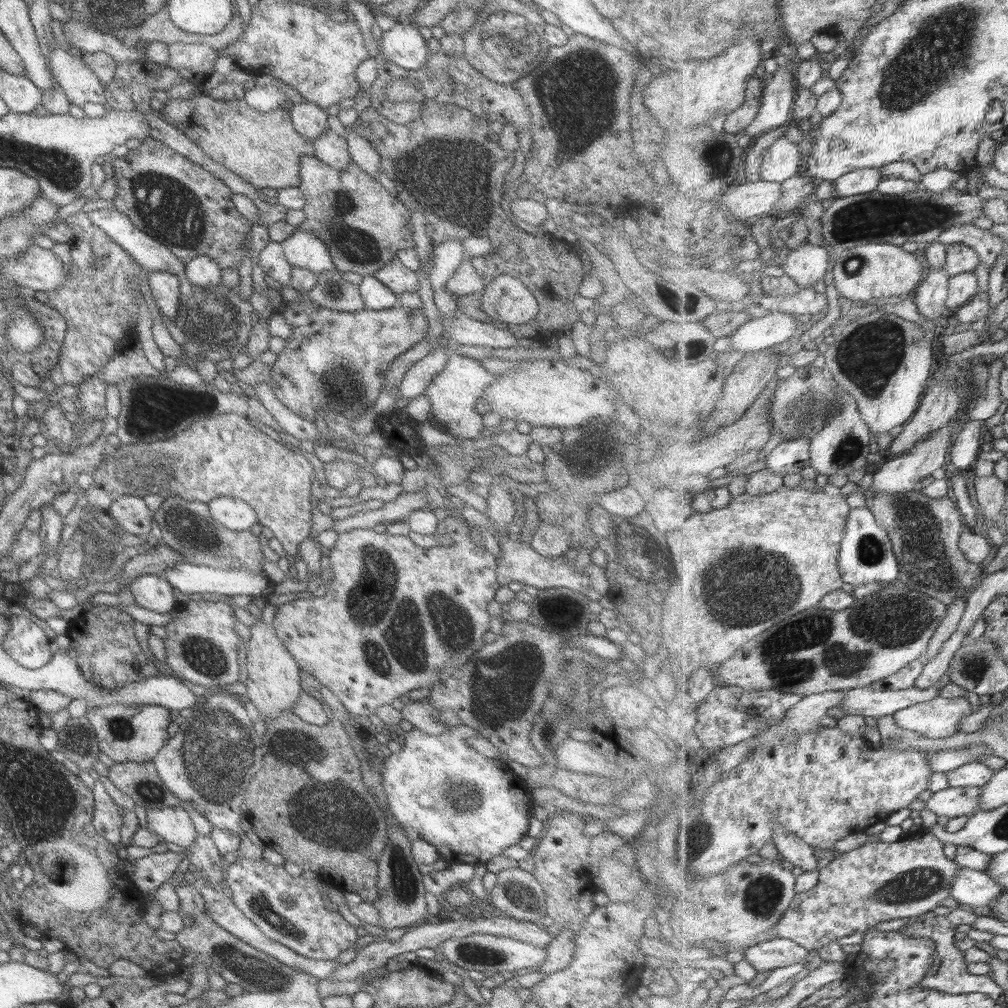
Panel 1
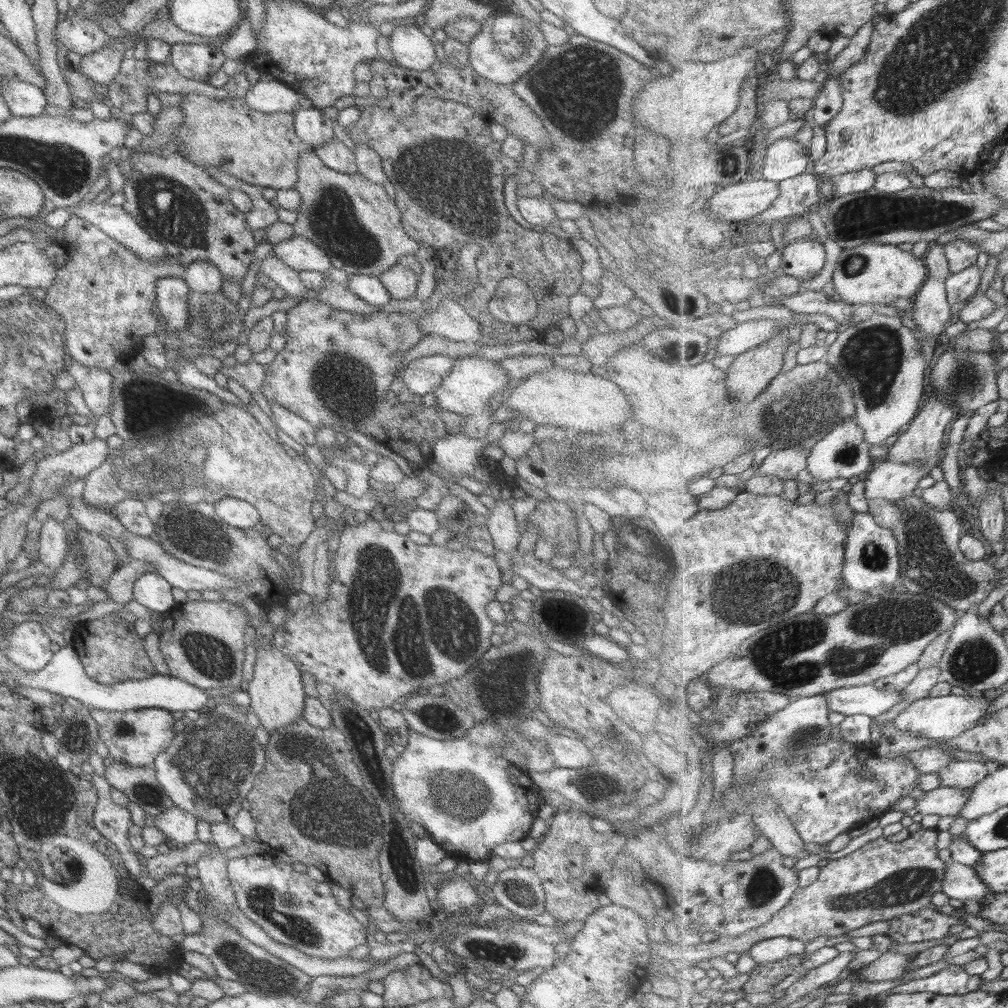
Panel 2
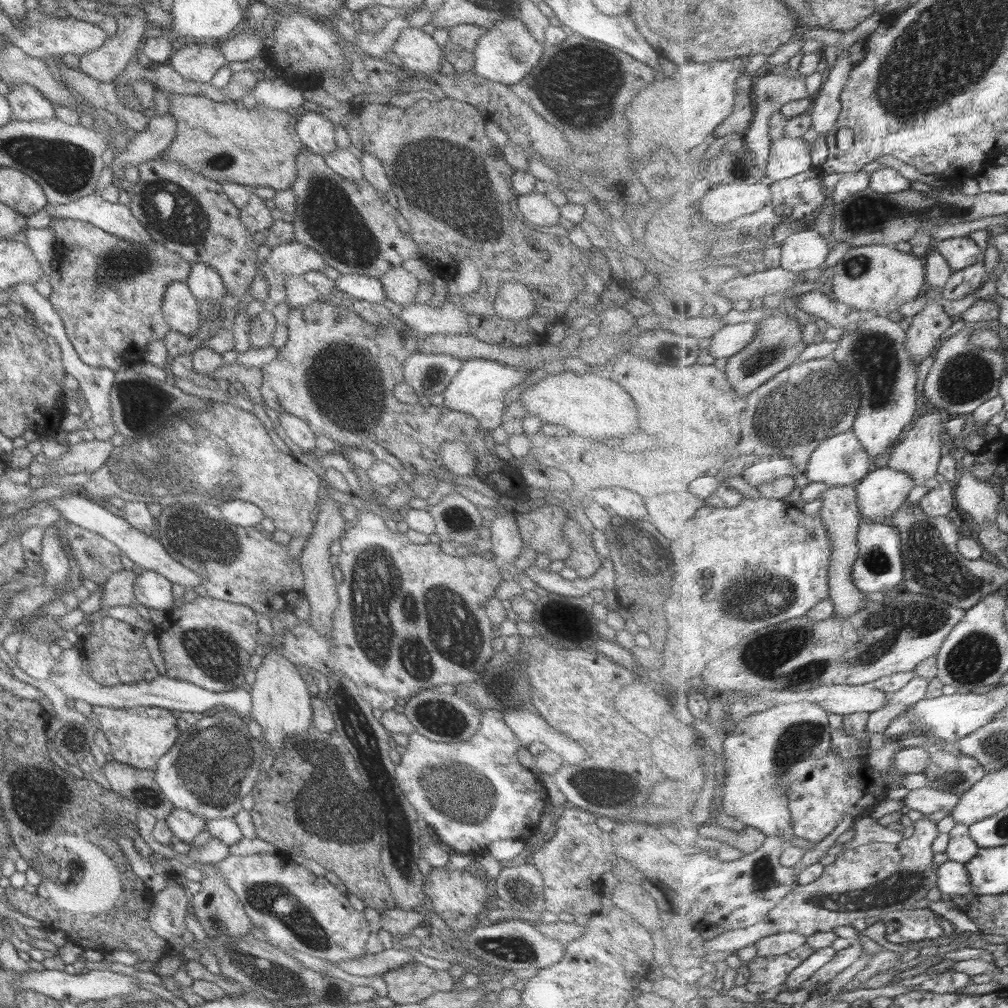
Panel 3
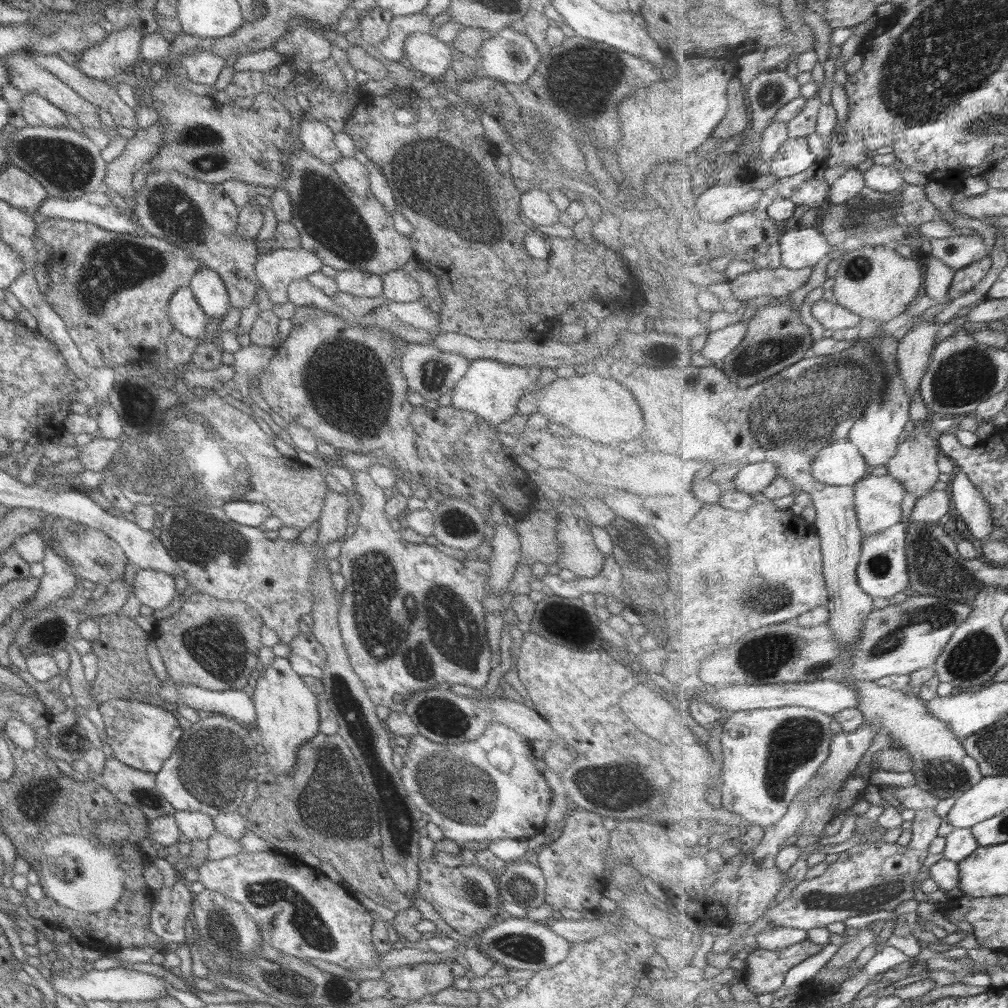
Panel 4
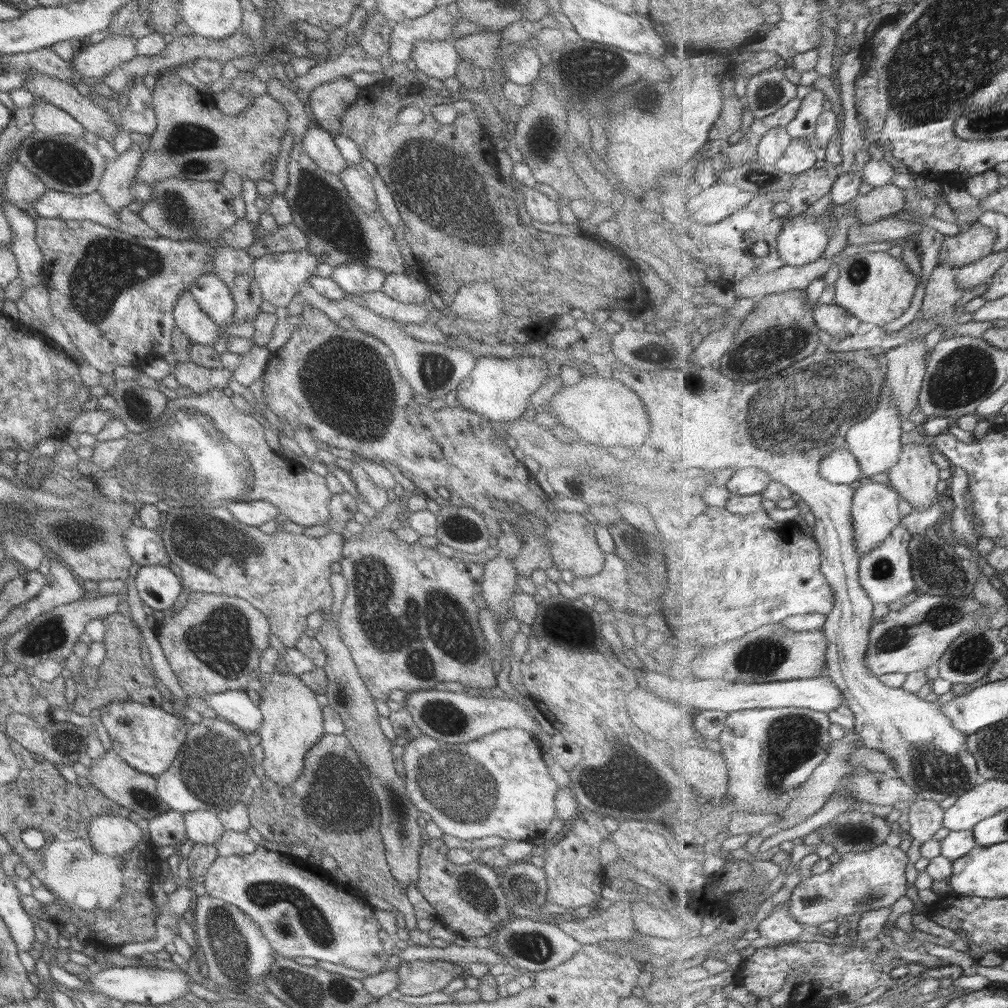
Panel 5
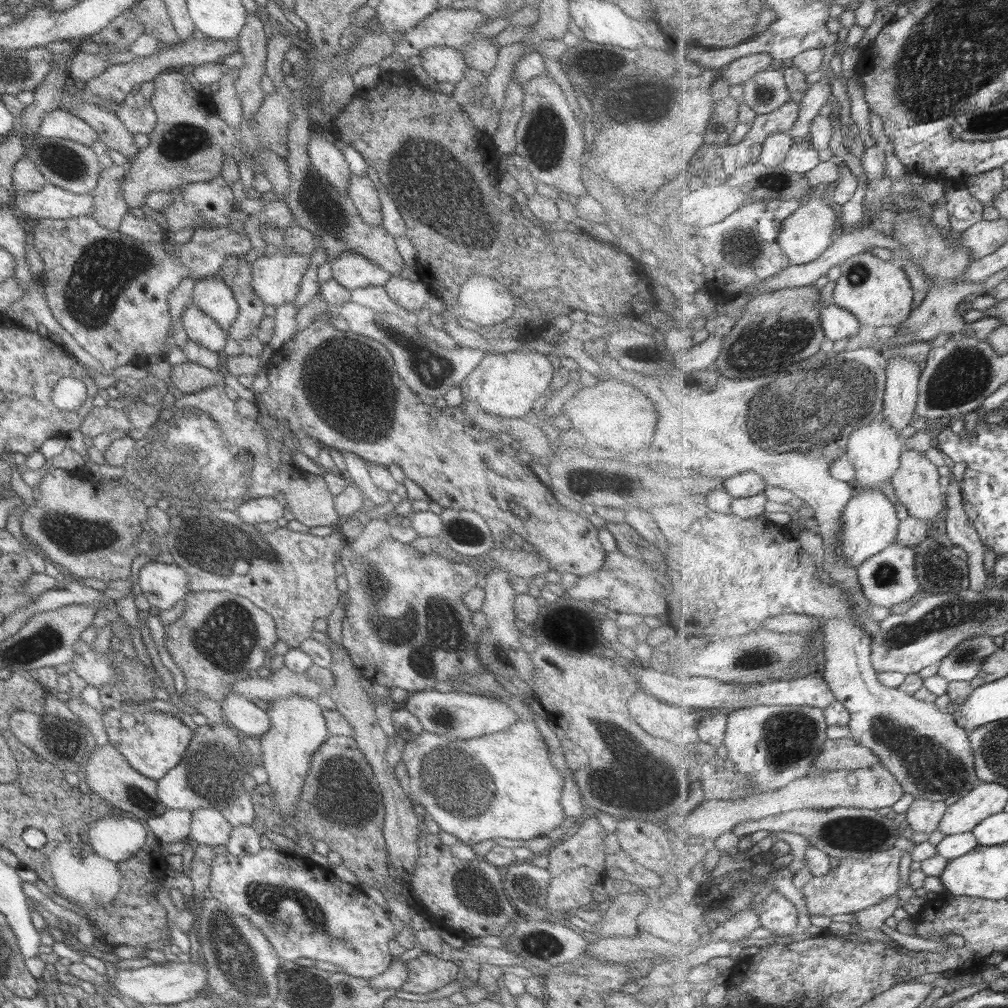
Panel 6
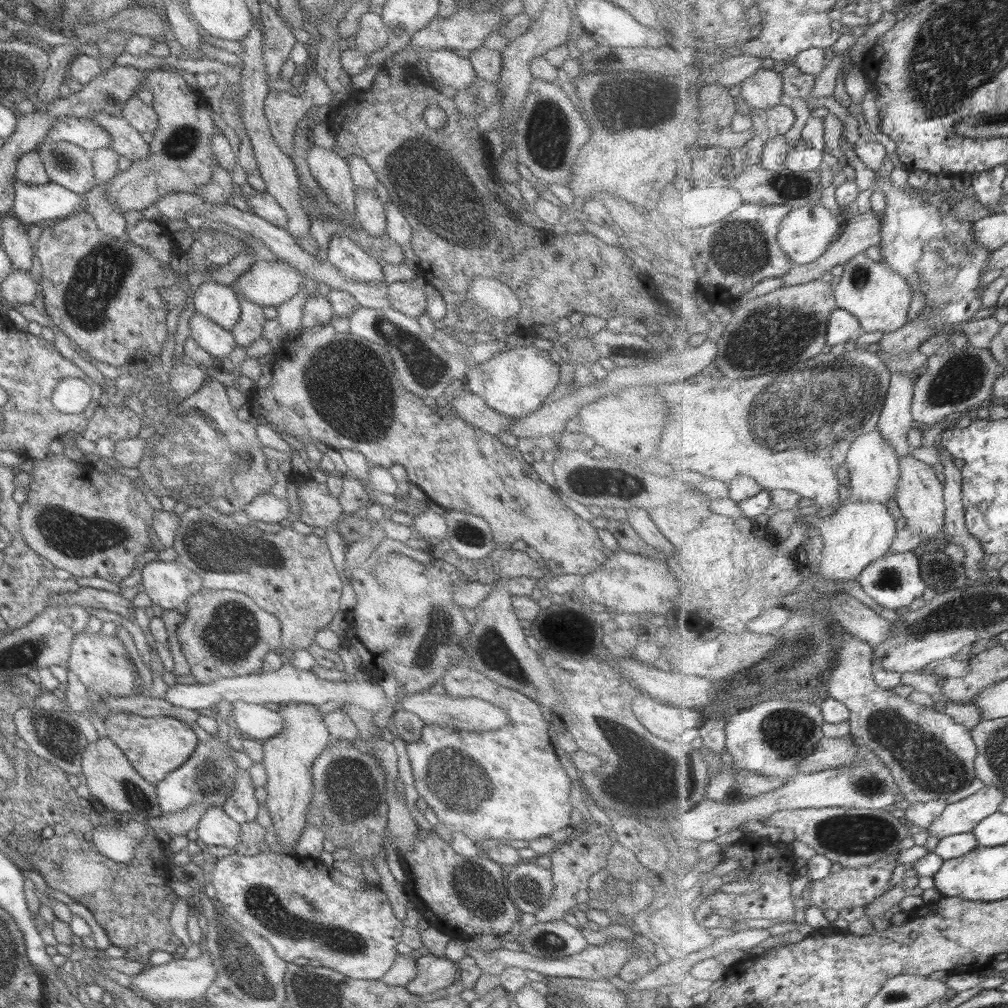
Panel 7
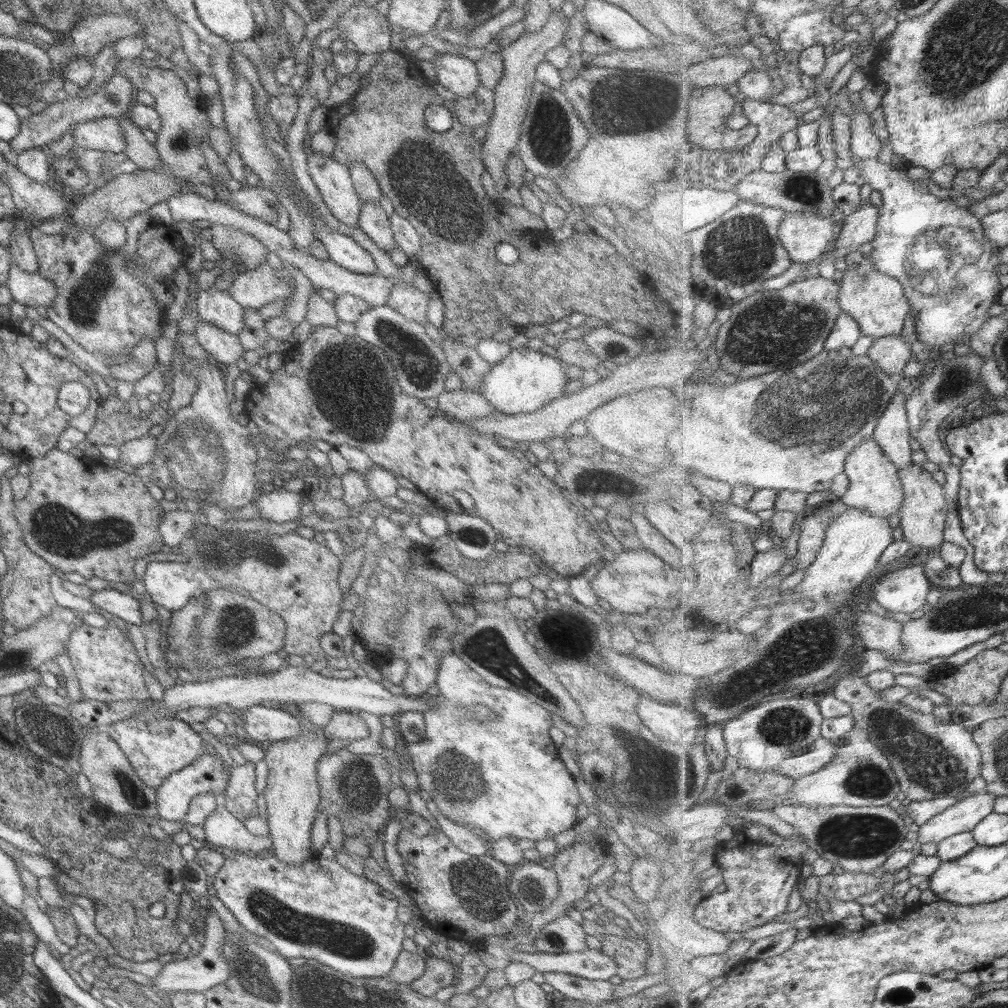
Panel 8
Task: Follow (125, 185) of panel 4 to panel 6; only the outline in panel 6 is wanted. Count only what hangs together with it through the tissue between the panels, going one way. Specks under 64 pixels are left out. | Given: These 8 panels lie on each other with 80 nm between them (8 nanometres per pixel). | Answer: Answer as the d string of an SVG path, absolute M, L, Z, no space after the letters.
M125 156L127 162L123 165L112 165L101 170L91 195L91 214L99 226L107 230L117 231L119 223L127 213L128 206L120 195L120 180L132 158Z

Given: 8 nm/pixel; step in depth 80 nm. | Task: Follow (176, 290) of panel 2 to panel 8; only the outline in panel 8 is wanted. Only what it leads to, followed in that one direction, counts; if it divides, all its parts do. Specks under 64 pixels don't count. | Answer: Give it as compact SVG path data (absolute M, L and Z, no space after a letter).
M201 322L201 326L195 327L193 336L208 358L220 367L235 365L245 352L236 336L207 323Z

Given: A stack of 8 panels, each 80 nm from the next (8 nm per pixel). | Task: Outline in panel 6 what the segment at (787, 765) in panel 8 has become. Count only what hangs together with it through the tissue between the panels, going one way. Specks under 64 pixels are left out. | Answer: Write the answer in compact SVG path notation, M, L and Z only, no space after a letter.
M852 736L840 739L827 737L813 768L829 771L855 770L879 764L880 758L870 748L857 744Z

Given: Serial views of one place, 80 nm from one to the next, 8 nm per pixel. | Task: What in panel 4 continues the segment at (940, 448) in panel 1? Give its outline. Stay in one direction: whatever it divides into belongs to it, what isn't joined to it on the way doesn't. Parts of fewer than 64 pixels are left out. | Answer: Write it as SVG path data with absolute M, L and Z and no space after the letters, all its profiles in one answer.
M869 475L853 487L863 537L883 532L904 520L901 502L908 492L893 475Z

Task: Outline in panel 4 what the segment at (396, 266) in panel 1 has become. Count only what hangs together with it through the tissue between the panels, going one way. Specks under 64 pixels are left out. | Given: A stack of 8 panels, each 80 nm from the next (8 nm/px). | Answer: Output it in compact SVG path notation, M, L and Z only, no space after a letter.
M402 269L389 270L381 276L380 296L391 302L413 302L422 296L414 278L407 276Z

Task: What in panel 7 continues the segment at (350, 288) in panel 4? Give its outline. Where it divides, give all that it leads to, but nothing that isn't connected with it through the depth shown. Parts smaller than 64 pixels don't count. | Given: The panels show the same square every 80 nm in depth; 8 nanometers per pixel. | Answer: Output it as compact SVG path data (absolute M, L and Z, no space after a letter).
M332 234L327 242L327 257L324 260L349 280L383 281L381 266L376 258L347 237Z

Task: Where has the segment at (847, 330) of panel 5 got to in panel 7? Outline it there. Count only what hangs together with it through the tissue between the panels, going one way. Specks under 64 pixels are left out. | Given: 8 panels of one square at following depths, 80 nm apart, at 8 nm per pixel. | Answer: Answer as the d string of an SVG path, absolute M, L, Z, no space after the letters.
M835 309L829 319L826 337L826 344L831 348L829 353L838 357L844 352L844 343L857 341L863 332L862 324L855 315L847 310Z

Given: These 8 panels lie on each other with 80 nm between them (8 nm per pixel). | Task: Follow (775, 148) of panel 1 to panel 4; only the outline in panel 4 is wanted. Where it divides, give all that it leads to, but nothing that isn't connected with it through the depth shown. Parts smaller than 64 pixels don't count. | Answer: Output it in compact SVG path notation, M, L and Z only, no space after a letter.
M789 137L769 165L771 166L771 174L776 174L782 179L805 172L816 162L817 157L811 152L805 138Z

